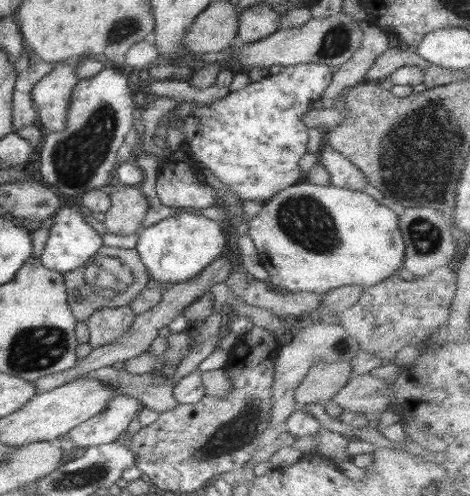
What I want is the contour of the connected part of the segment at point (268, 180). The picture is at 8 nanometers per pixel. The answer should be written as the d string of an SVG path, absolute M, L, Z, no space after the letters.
M316 63L287 66L279 74L255 80L243 90L229 92L212 104L181 102L172 110L170 122L177 130L184 131L184 145L191 157L209 168L211 174L236 193L239 199L267 202L281 190L302 181L304 173L299 167L299 160L308 150L308 128L303 118L332 82L333 70L325 64Z

